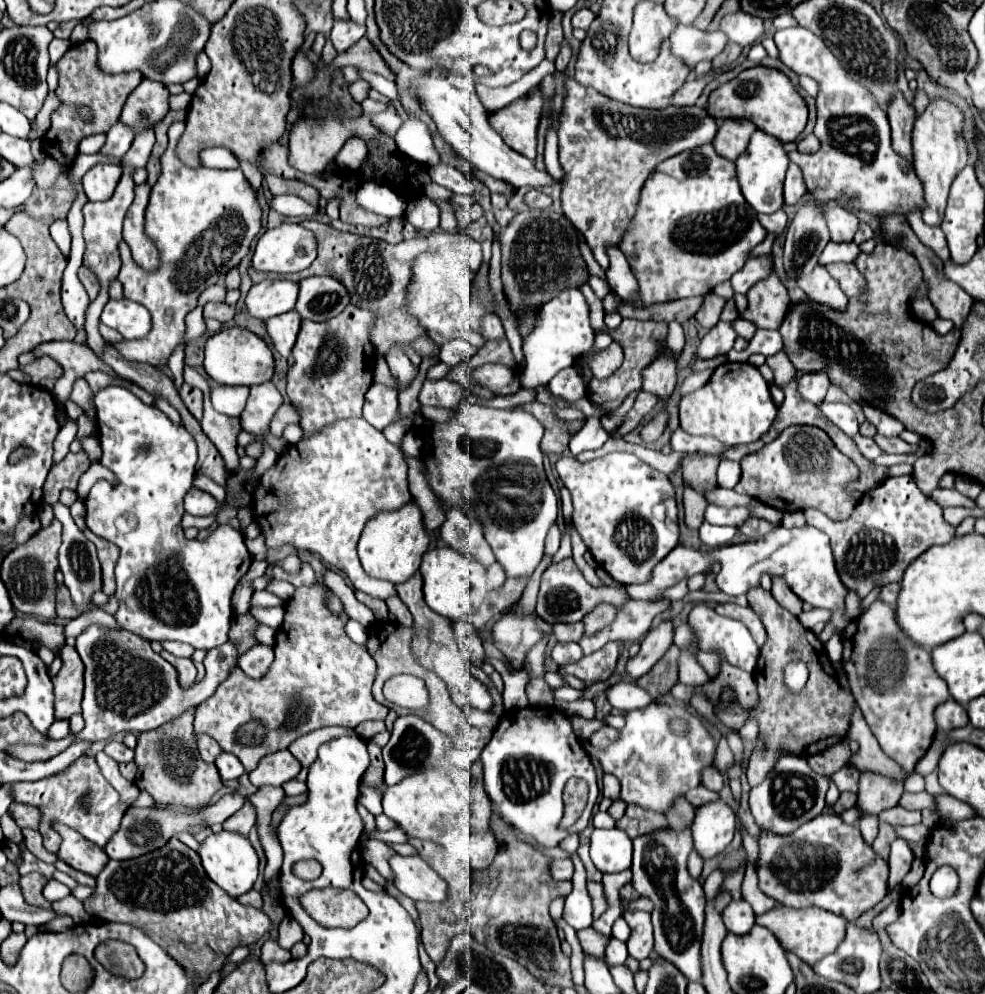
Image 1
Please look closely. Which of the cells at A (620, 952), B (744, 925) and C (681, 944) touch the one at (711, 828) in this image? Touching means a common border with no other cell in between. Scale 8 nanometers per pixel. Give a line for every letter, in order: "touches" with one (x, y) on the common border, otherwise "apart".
A: apart
B: apart
C: touches (692, 837)

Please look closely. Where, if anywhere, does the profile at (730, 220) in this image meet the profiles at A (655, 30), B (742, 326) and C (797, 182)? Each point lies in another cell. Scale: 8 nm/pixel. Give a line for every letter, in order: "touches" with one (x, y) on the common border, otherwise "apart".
A: apart
B: apart
C: apart

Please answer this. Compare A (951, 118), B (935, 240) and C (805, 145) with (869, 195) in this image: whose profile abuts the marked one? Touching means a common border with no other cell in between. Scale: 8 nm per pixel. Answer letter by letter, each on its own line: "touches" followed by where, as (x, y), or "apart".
A: touches (922, 186)
B: touches (914, 211)
C: touches (814, 152)

